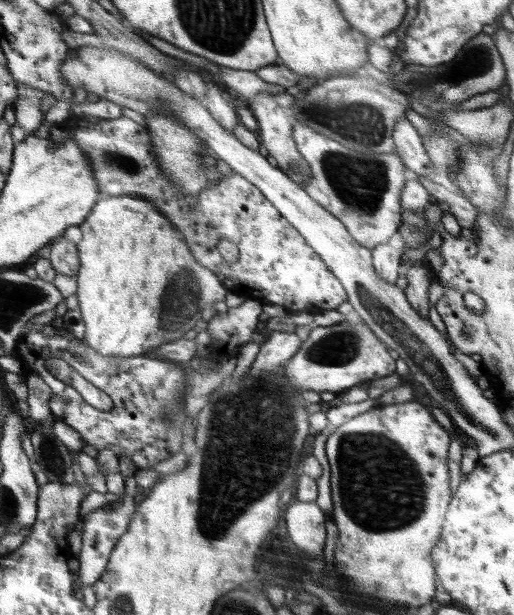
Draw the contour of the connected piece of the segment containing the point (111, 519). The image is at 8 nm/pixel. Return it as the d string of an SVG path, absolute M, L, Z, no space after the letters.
M127 483L124 491L124 502L118 508L110 508L110 510L98 508L95 512L86 515L85 520L82 520L82 551L78 556L80 561L78 573L80 588L91 586L95 582L98 582L98 579L105 572L106 566L108 566L112 550L116 547L116 543L128 531L131 519L134 512L136 512L136 502L134 502L133 496L137 493L137 488L131 483Z

